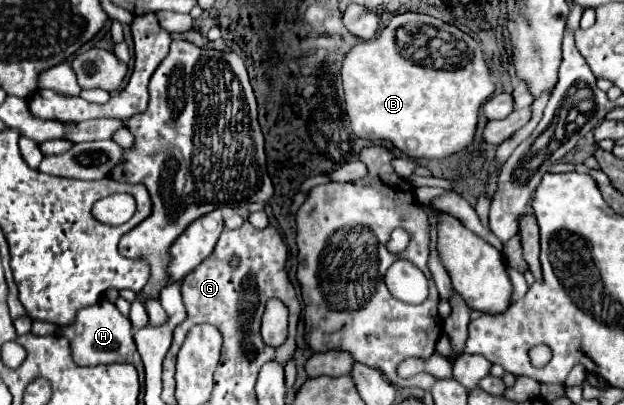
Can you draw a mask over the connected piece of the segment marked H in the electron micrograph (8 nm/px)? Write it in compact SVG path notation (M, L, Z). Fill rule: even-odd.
M102 301L92 307L80 309L76 321L62 329L62 335L72 345L72 357L78 365L102 365L102 363L130 363L138 369L140 381L144 381L144 365L136 351L136 343L132 339L130 319L124 317L114 303Z

